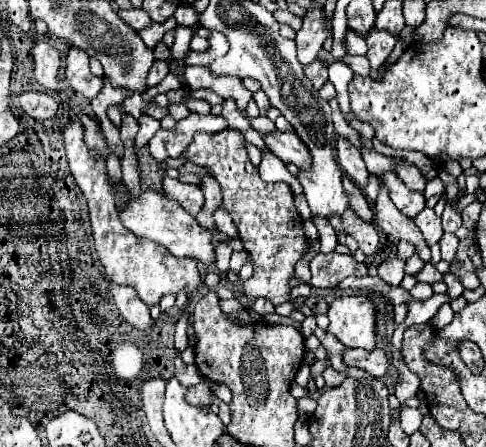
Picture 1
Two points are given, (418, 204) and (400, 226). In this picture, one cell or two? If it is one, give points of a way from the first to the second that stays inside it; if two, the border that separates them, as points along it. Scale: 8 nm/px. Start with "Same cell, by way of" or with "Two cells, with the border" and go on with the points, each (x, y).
Two cells, with the border (382, 173), (382, 181), (386, 189), (389, 189), (393, 204), (402, 214), (414, 220)

